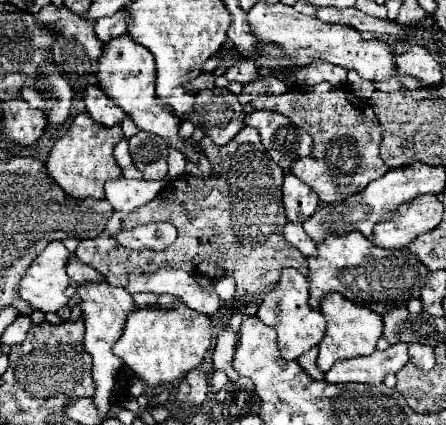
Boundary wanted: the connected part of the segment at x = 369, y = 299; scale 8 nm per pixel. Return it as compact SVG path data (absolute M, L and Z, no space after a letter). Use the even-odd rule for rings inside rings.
M348 232L342 236L326 236L316 244L318 256L308 260L308 284L310 284L310 308L318 310L320 300L328 292L340 292L344 298L368 306L384 316L394 306L406 306L412 296L420 296L420 288L426 282L428 270L414 256L402 250L386 250L374 246L364 234Z

